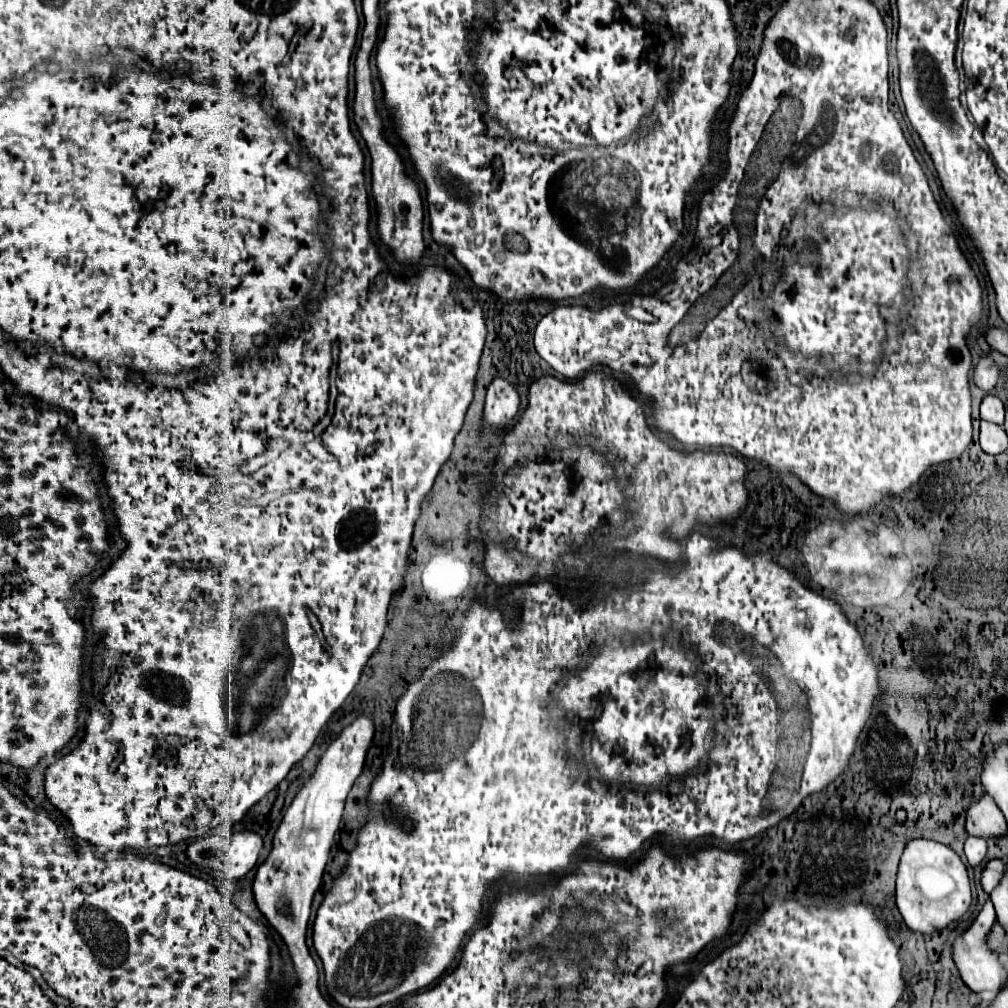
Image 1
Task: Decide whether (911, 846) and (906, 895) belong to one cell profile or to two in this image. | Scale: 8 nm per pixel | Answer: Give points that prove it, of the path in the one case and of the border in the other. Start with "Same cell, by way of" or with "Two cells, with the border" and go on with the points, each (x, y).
Same cell, by way of (912, 871)

